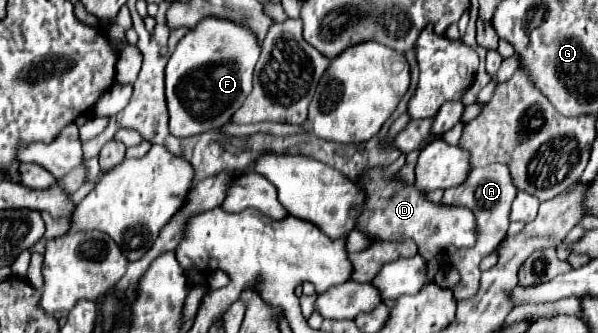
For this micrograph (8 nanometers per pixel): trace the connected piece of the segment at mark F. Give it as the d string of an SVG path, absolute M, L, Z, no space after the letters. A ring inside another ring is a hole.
M207 17L197 27L193 27L179 41L165 69L165 99L169 107L169 131L175 137L191 137L203 131L219 129L221 125L231 121L241 101L245 101L245 97L251 93L253 67L259 59L259 51L261 49L253 41L253 33L249 33L249 29L245 29L243 25L233 25L233 21L217 21L215 17Z

